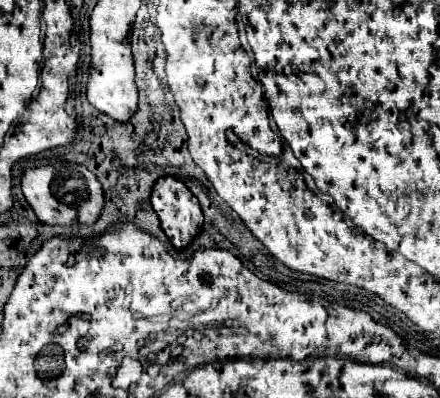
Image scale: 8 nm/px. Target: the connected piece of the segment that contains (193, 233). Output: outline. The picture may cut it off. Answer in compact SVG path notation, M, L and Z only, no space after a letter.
M160 178L152 190L152 206L160 218L162 230L176 250L186 248L202 230L204 216L198 200L176 178Z

